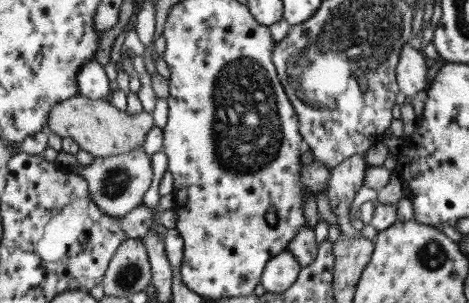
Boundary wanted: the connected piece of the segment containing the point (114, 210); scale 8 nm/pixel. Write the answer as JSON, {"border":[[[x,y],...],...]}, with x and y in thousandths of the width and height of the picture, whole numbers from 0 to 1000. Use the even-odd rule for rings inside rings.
{"border":[[[311,492],[279,498],[241,518],[207,518],[198,538],[175,548],[164,535],[164,512],[128,495],[124,525],[132,545],[147,548],[147,561],[181,581],[190,601],[198,663],[211,677],[224,710],[267,733],[267,716],[292,683],[307,677],[309,640],[326,611],[328,564],[322,508]]]}

